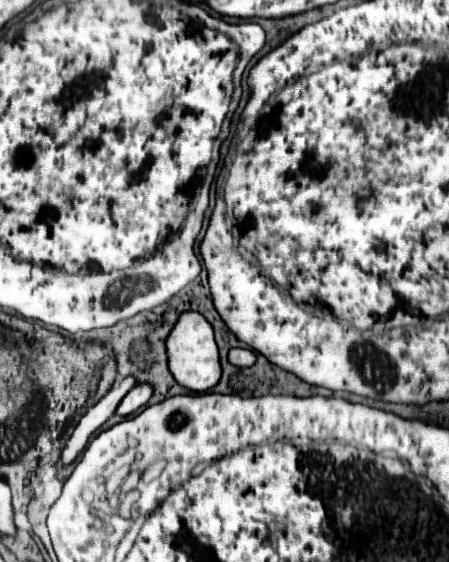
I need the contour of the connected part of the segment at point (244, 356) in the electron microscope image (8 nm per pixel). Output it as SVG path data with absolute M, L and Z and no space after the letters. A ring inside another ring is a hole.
M230 349L228 361L230 361L232 365L250 367L250 365L256 361L256 355L254 355L250 349Z

